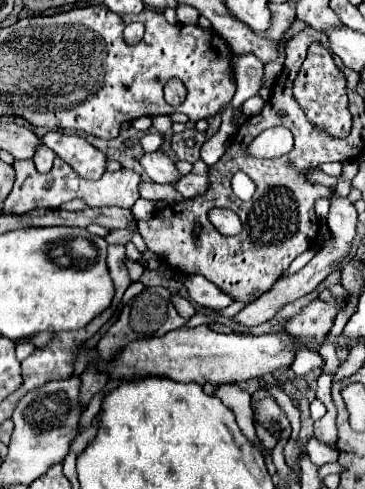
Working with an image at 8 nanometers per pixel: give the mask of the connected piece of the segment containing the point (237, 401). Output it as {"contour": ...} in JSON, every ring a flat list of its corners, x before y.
{"contour":[[223,385,223,387,215,389,213,395,217,395,221,401,227,403,227,407,229,407,229,409,235,413,235,417,237,417,239,429,245,433,245,437,247,437,263,454,263,447,257,435,255,435,255,427,253,427,251,395,245,393,243,389,237,389,237,385]]}

